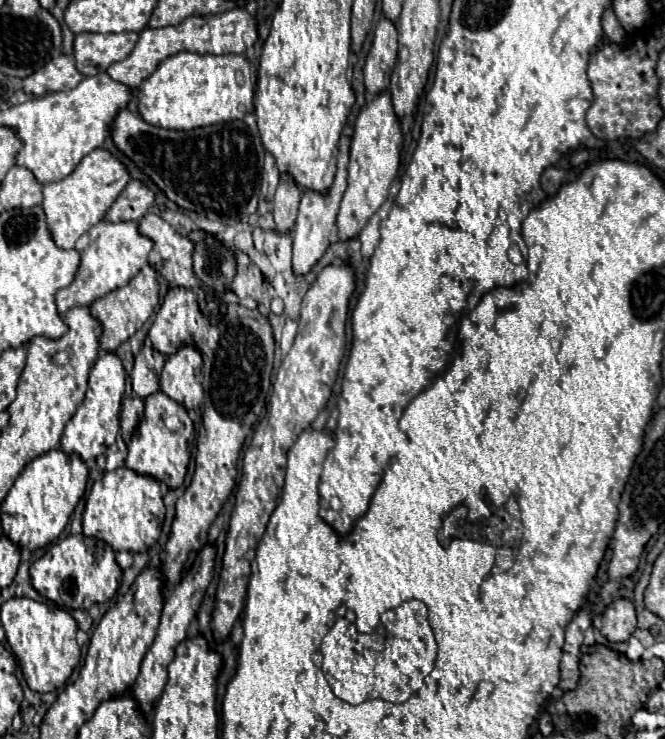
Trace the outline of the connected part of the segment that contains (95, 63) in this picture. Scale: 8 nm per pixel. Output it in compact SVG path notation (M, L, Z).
M136 32L122 34L76 34L74 62L82 76L96 76L110 64L124 60L136 46Z

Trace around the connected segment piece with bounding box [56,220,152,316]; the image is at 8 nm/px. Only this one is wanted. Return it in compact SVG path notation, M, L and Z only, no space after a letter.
M102 220L80 236L80 240L76 242L76 250L80 252L80 268L76 272L76 278L70 286L62 288L56 294L56 308L60 316L64 316L70 308L90 306L94 300L128 284L148 264L152 240L140 236L136 222L110 224Z

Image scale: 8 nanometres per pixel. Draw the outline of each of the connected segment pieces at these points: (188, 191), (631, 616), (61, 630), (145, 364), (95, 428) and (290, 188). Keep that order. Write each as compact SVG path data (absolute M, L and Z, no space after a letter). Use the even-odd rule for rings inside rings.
M124 108L112 120L110 136L114 146L180 208L220 222L240 222L256 212L264 146L242 120L178 132L156 128Z
M626 598L612 600L602 614L600 632L610 642L626 642L636 630L636 610L634 604Z
M10 598L2 606L2 626L28 686L36 692L52 692L66 684L72 670L80 662L80 646L76 644L76 620L62 608L50 610L44 602L30 598Z
M146 344L138 352L138 356L134 360L134 368L130 372L132 390L140 398L146 398L158 390L160 368L164 368L164 356L160 352L156 352L150 344Z
M102 352L94 362L88 378L88 390L84 402L78 406L72 420L66 424L60 450L64 454L78 454L84 462L96 458L106 452L110 444L114 444L120 430L120 404L124 396L124 366L114 352Z
M280 174L280 184L274 194L274 220L276 220L276 230L284 232L294 226L296 214L298 214L298 204L300 204L302 190L294 182L290 174Z

